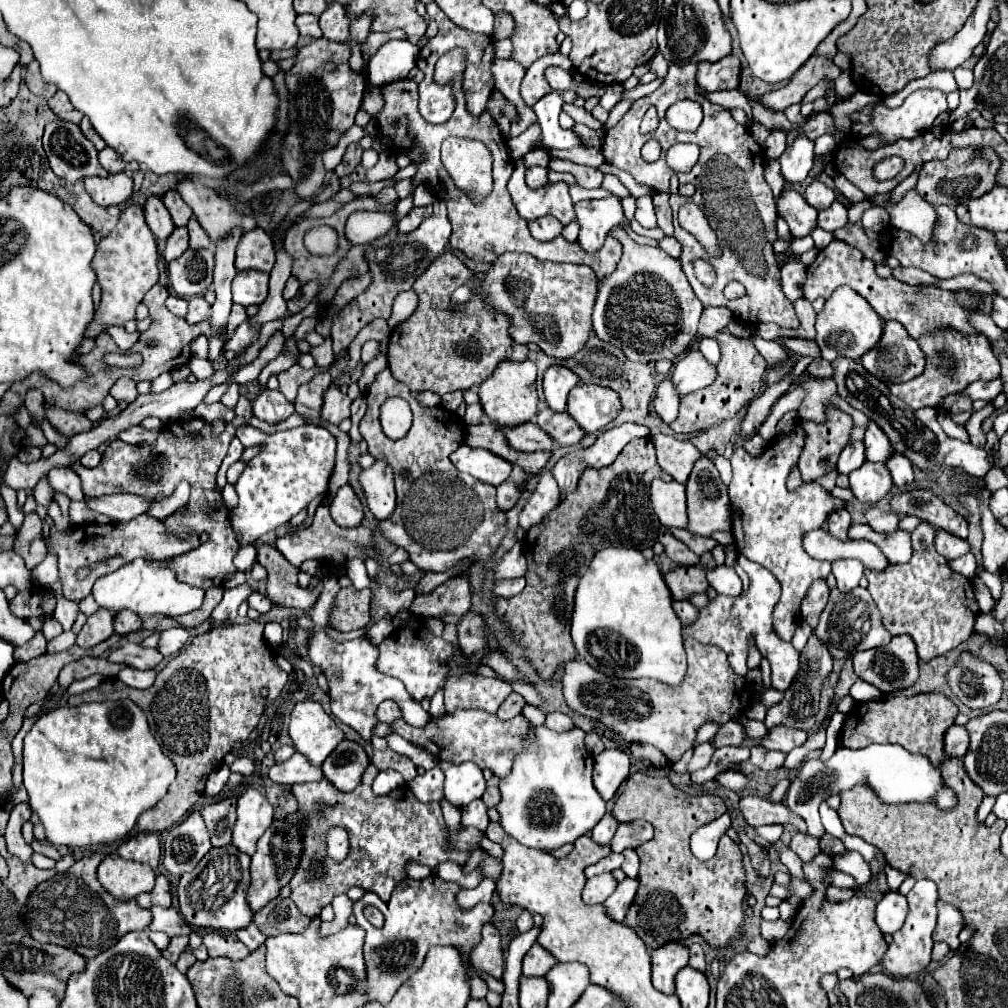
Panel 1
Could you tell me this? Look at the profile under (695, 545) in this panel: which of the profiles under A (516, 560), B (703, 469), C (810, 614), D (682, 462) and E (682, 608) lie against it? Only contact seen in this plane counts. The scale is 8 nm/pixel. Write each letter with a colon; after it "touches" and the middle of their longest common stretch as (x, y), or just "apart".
A: apart
B: touches (697, 534)
C: apart
D: apart
E: apart

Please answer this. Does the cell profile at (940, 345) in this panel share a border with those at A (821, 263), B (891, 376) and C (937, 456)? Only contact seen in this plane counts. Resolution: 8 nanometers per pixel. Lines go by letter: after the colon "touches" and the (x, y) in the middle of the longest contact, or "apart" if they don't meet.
A: touches (947, 333)
B: touches (923, 370)
C: touches (909, 404)

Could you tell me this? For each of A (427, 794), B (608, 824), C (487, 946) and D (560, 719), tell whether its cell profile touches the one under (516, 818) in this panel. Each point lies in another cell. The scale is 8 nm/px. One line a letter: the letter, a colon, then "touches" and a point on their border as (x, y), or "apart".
A: apart
B: touches (598, 822)
C: apart
D: touches (558, 732)

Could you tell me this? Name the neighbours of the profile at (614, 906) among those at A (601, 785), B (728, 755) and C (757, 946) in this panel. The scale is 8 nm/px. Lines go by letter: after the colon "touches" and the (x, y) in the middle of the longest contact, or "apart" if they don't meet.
A: apart
B: apart
C: apart

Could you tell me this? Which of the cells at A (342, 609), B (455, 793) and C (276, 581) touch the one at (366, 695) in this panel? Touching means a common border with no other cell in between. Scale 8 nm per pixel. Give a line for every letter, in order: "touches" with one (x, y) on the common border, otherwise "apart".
A: touches (336, 596)
B: apart
C: touches (318, 597)

